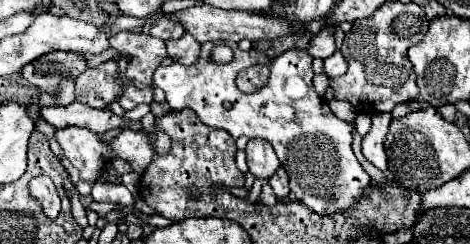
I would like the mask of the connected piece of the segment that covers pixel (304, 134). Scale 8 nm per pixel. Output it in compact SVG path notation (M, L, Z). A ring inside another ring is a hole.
M206 42L202 44L196 64L182 66L174 62L170 66L160 66L154 72L154 86L164 90L170 108L190 108L204 124L222 128L234 138L246 136L268 140L274 146L282 168L288 172L290 192L298 202L320 216L352 210L358 200L362 200L372 180L352 152L354 126L336 118L312 88L312 58L304 50L288 50L270 60L254 48L244 52L236 42L224 44L234 48L230 64L210 62L210 48L216 46L216 42ZM256 64L266 64L270 68L270 80L262 90L242 94L234 80L240 70Z

